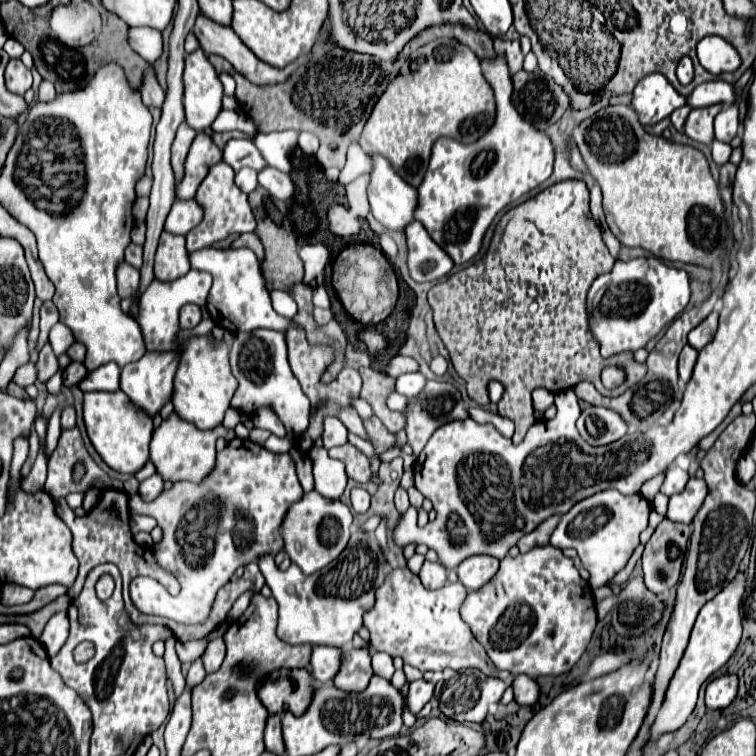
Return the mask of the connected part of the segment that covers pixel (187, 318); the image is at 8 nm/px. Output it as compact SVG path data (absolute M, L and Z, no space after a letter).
M188 305L188 307L182 307L180 311L180 327L182 329L194 329L202 319L202 313L200 313L200 307L198 305Z

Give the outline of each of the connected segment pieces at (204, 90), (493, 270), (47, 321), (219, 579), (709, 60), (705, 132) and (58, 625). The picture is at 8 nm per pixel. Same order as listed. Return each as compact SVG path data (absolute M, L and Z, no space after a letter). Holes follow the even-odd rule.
M202 49L186 55L184 87L186 123L196 131L210 127L222 109L224 91L216 69Z
M562 181L556 183L536 197L524 201L522 205L510 209L502 215L494 229L494 237L486 255L472 263L470 267L450 275L446 281L436 283L428 291L428 303L434 313L434 325L438 329L440 339L449 353L451 364L456 373L466 381L466 391L472 401L484 405L486 385L490 379L496 379L504 385L504 395L498 401L498 415L508 417L516 425L514 443L520 443L526 431L534 425L532 417L532 391L536 387L544 387L552 393L562 389L572 389L580 381L590 381L602 395L616 397L632 387L636 381L644 377L644 363L636 363L632 353L614 355L604 359L598 351L598 343L594 341L588 329L586 315L586 291L592 281L608 273L614 265L614 257L608 253L600 227L594 223L588 209L588 187L584 181ZM528 287L538 289L538 297L528 295ZM604 367L620 367L626 373L626 379L616 389L606 389L600 381L600 373Z
M46 301L40 309L40 334L36 348L38 351L48 342L50 329L58 323L58 309L52 301Z
M232 439L228 447L216 455L216 469L200 483L176 483L162 491L154 501L144 503L136 493L128 495L128 505L132 513L152 515L162 529L162 541L152 547L156 563L166 571L172 571L180 579L178 593L178 623L202 623L210 613L216 591L230 581L230 577L250 561L260 559L260 555L276 555L284 549L280 539L280 523L288 507L302 497L302 487L296 477L294 461L288 453L272 453L262 445L244 439Z
M704 37L698 43L698 59L706 70L719 76L725 72L734 72L741 65L738 52L720 37Z
M722 103L710 105L710 107L700 107L700 109L692 109L686 123L684 123L684 133L704 145L710 145L714 139L714 129L712 129L712 121L716 117L716 113L722 109Z
M56 613L44 627L44 633L40 635L40 643L46 647L48 655L54 657L60 647L68 639L68 615L66 613Z

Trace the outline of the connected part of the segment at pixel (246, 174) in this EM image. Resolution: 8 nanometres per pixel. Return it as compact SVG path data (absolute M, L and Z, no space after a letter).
M242 167L242 169L236 173L234 183L236 183L236 187L238 187L240 191L250 193L250 191L254 191L256 185L258 185L258 179L256 179L256 177L258 177L256 171L252 171L252 169L248 169L248 167Z

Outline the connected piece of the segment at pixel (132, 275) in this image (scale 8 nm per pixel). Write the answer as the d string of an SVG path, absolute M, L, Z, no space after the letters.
M122 261L120 267L116 269L116 279L118 279L118 295L124 299L124 297L130 297L136 293L136 287L140 283L140 273L138 273L138 269L134 269L132 265Z

